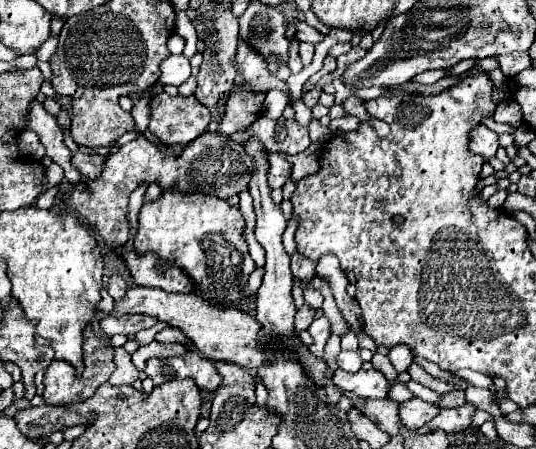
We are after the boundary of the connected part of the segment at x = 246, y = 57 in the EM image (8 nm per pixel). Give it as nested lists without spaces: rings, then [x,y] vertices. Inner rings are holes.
[[[239,38],[239,46],[237,46],[237,56],[235,58],[237,58],[239,68],[241,68],[239,74],[245,76],[245,80],[249,82],[249,86],[253,90],[277,88],[277,90],[285,92],[287,96],[291,96],[287,82],[281,82],[277,76],[271,76],[263,56],[257,50],[251,50],[241,38]]]

